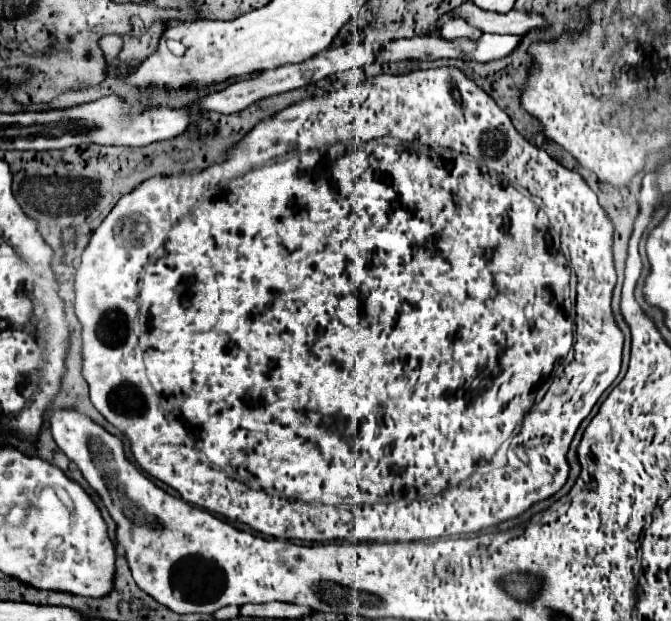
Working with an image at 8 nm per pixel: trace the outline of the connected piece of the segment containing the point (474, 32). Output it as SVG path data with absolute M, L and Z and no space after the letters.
M454 16L454 18L450 18L448 22L444 22L444 26L442 26L440 34L442 34L444 38L458 38L458 36L466 36L466 38L478 38L482 32L480 32L478 28L470 26L470 24L468 24L464 18Z

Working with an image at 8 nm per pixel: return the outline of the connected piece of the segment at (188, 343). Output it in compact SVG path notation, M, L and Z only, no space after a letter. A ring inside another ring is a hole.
M434 68L434 70L416 70L416 72L400 74L400 76L380 74L364 84L346 86L346 88L328 92L324 96L316 96L316 98L298 102L298 104L290 106L288 110L282 110L274 118L260 122L252 132L248 132L248 136L244 136L244 140L238 146L234 146L228 160L222 164L210 166L200 174L152 178L150 182L144 182L136 190L132 190L132 194L126 194L124 198L120 198L118 206L98 226L96 234L92 234L92 242L82 252L82 264L76 272L74 312L76 312L78 322L82 324L82 376L90 386L92 404L110 424L114 424L124 436L130 438L132 454L144 472L148 472L150 476L154 476L160 482L174 488L182 496L182 500L186 500L188 504L216 512L232 522L246 524L260 534L266 534L272 538L282 538L282 540L306 540L306 542L326 542L326 540L412 542L412 540L434 540L434 538L442 538L442 536L470 534L470 532L478 532L482 528L490 528L502 520L520 516L534 502L546 500L548 496L556 494L566 484L568 446L570 446L580 422L590 414L592 406L602 396L602 392L616 380L616 376L620 372L620 362L622 362L624 336L622 336L620 328L616 326L612 308L610 308L612 290L616 284L616 270L612 264L610 246L612 246L612 222L608 220L604 210L600 210L598 198L590 190L590 186L584 182L584 178L578 172L564 168L562 164L552 160L542 148L536 148L526 138L522 138L516 132L516 128L512 126L508 114L504 110L500 110L498 104L492 102L492 98L488 94L484 94L484 90L480 90L470 78L460 74L460 70ZM534 198L538 198L540 204L534 202ZM136 314L140 320L138 334L136 334L136 326L134 326ZM570 350L574 350L574 358L568 364L564 364L562 372L556 376L555 371L552 372L552 370L566 360ZM142 364L144 364L148 382L144 382L144 378L142 378ZM504 442L510 442L507 463L504 468L480 474L478 466L484 466L492 458L494 450L500 448L500 444L504 444ZM552 442L556 442L556 466L546 466L548 446L552 446ZM522 455L528 456L526 462L519 459L519 456Z

